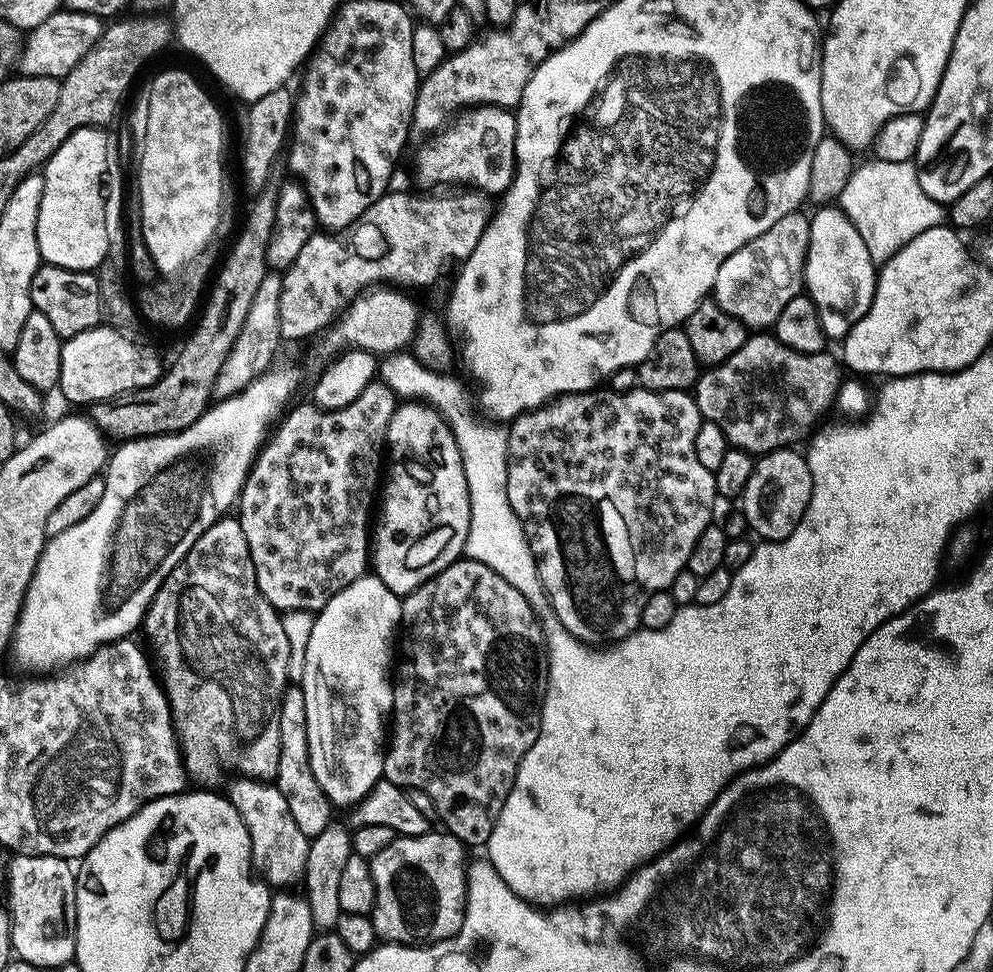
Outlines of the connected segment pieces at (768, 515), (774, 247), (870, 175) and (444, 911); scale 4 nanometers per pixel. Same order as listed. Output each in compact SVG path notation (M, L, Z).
M789 446L764 453L756 460L750 479L743 488L740 511L747 520L749 531L761 541L782 541L789 537L809 506L813 475L807 457L796 450Z
M797 210L786 214L766 234L758 234L746 246L734 250L722 266L718 266L718 278L711 295L716 304L728 314L741 320L749 330L768 330L775 325L790 298L801 295L804 287L804 263L810 246L811 219Z
M875 158L869 161L853 169L838 206L854 222L872 260L883 264L924 230L939 227L944 208L922 190L913 161L882 162Z
M429 830L421 836L397 836L390 842L390 846L386 846L386 850L381 850L377 856L371 857L376 905L370 915L374 922L374 930L381 941L427 946L458 934L464 921L464 905L468 898L466 859L464 860L466 845L451 832L439 831Z

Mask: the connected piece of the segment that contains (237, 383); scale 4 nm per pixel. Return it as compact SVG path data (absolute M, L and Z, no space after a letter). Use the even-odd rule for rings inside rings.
M269 270L262 278L258 286L258 294L254 294L254 302L250 304L250 314L246 316L246 322L234 342L231 354L224 357L222 370L218 370L218 378L215 382L215 395L236 396L250 382L254 382L263 372L273 367L276 351L282 345L280 334L280 318L278 316L278 304L282 298L283 275L279 271Z

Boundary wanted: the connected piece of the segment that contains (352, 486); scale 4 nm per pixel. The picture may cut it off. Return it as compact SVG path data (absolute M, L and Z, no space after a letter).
M381 382L368 384L366 390L362 390L362 394L358 394L358 398L354 398L354 402L350 402L350 406L346 406L342 410L326 412L311 402L305 402L305 404L298 405L296 409L293 407L287 413L288 420L286 416L279 421L278 427L261 447L259 456L253 460L252 469L248 471L248 477L244 479L244 489L238 494L238 508L240 504L238 519L242 526L242 534L246 534L246 542L250 546L250 558L256 567L256 584L262 590L266 602L270 602L270 606L274 606L277 612L281 614L287 614L287 612L315 614L326 606L326 602L330 602L330 598L334 598L334 594L338 594L346 586L350 586L350 582L354 582L359 576L363 576L369 571L370 521L374 516L374 501L377 499L378 485L382 480L382 461L386 456L390 418L397 407L396 396Z

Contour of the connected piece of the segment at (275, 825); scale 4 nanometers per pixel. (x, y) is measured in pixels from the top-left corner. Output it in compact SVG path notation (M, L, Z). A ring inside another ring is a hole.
M238 778L226 789L229 802L236 807L250 834L252 867L273 889L280 890L304 875L310 837L298 830L286 798L282 798L275 783L251 778Z

